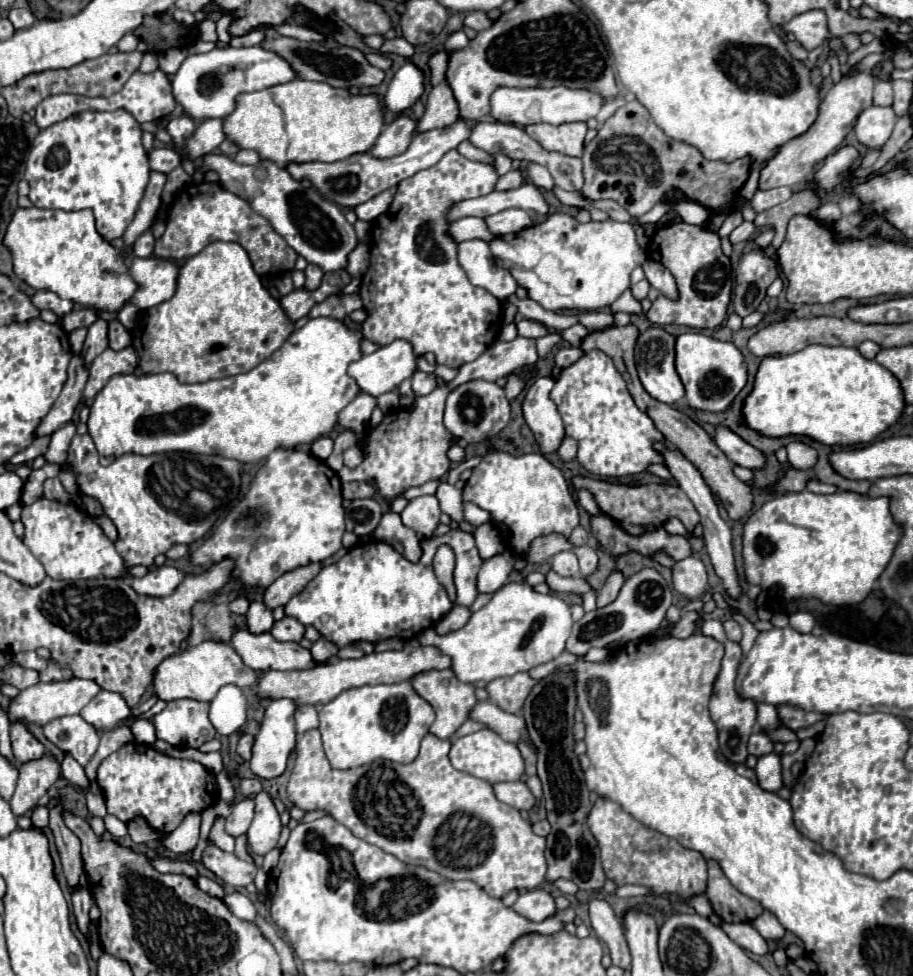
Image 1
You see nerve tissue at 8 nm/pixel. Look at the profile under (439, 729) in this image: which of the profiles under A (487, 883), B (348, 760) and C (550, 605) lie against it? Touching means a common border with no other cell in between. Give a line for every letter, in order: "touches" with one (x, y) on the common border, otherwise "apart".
A: touches (439, 737)
B: touches (427, 703)
C: touches (460, 679)

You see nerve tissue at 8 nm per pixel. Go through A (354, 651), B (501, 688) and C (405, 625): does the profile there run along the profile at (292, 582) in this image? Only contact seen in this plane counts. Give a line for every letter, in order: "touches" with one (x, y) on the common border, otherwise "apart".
A: apart
B: apart
C: touches (304, 587)

